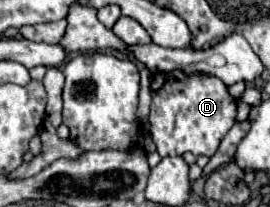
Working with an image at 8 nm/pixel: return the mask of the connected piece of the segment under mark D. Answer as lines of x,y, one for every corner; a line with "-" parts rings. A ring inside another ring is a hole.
181,70
169,72
169,74
155,74
151,80
151,114
147,118
151,138
157,146
157,152
161,156
183,156
185,152
193,152
195,156
213,156
223,140
223,136
233,128
235,114
237,114
237,102
227,92
227,86
215,78
215,76
201,76
201,74
183,74

